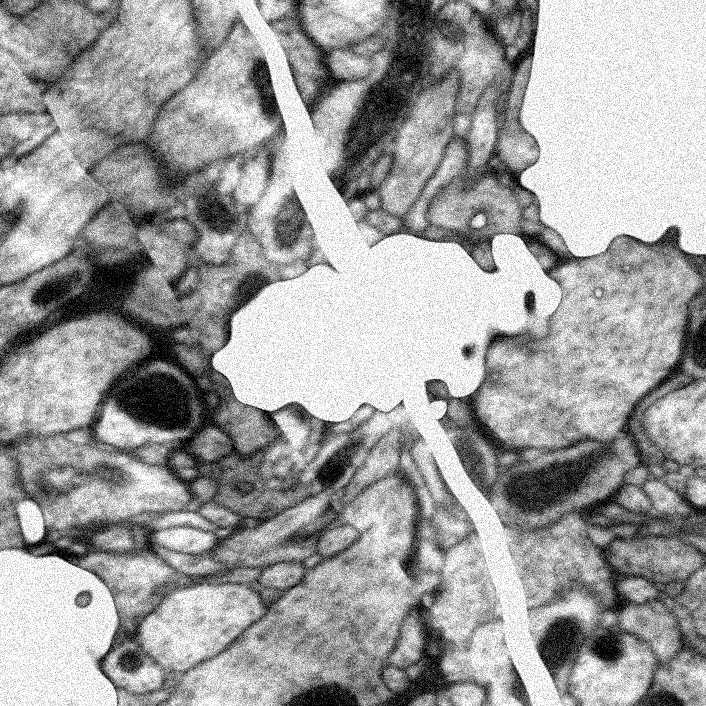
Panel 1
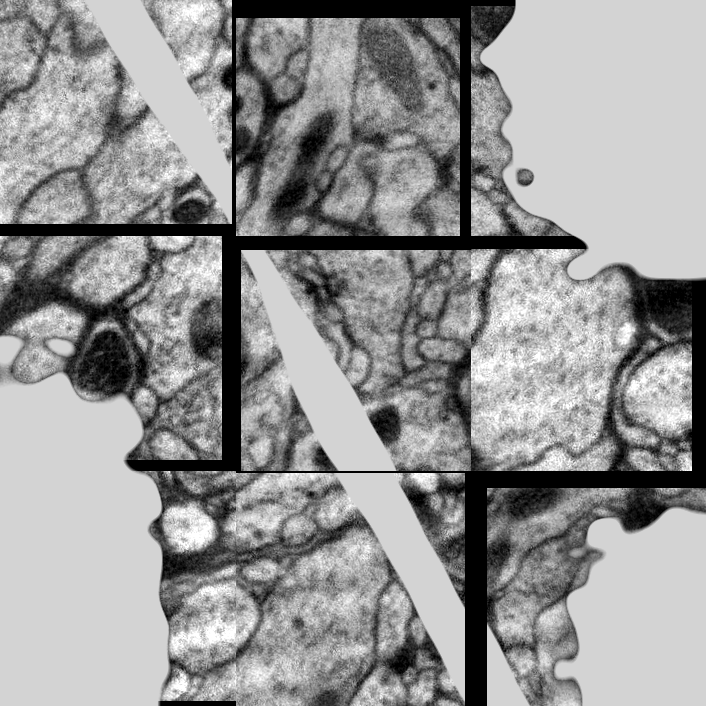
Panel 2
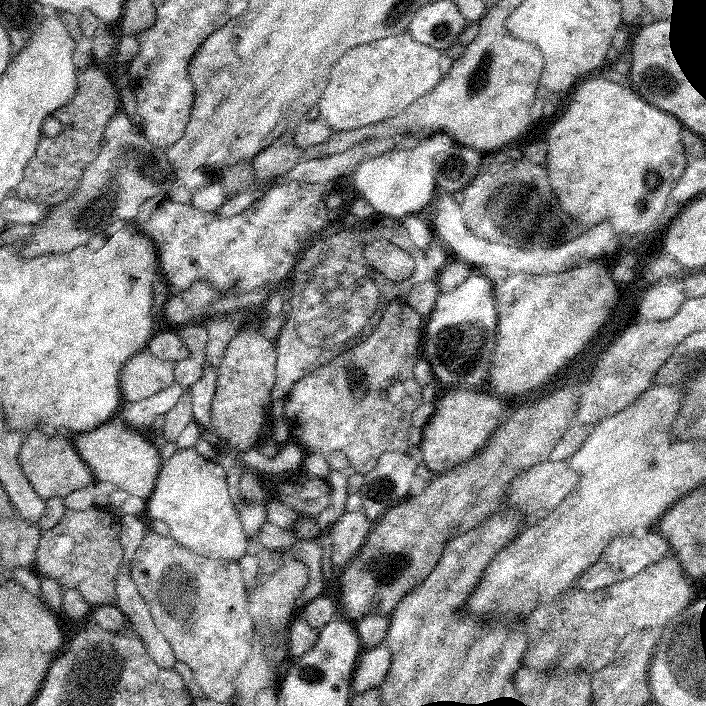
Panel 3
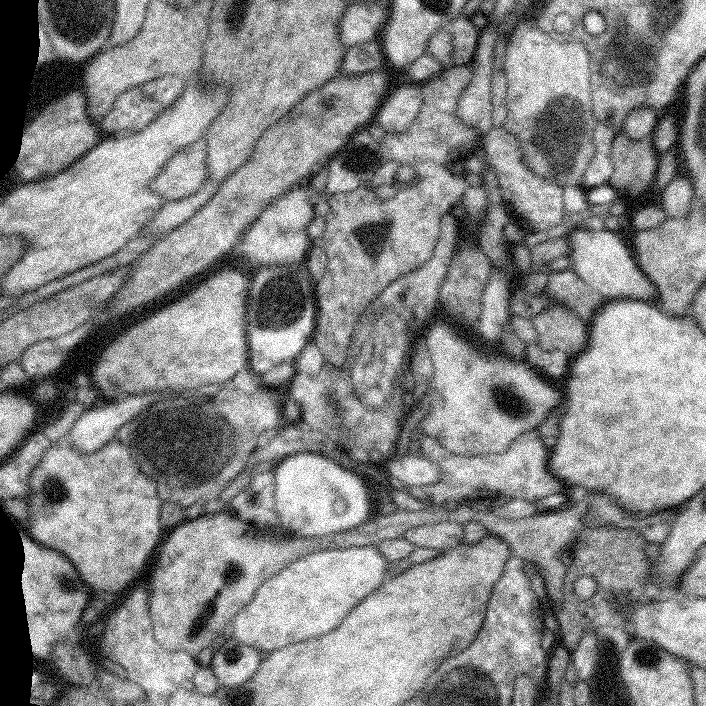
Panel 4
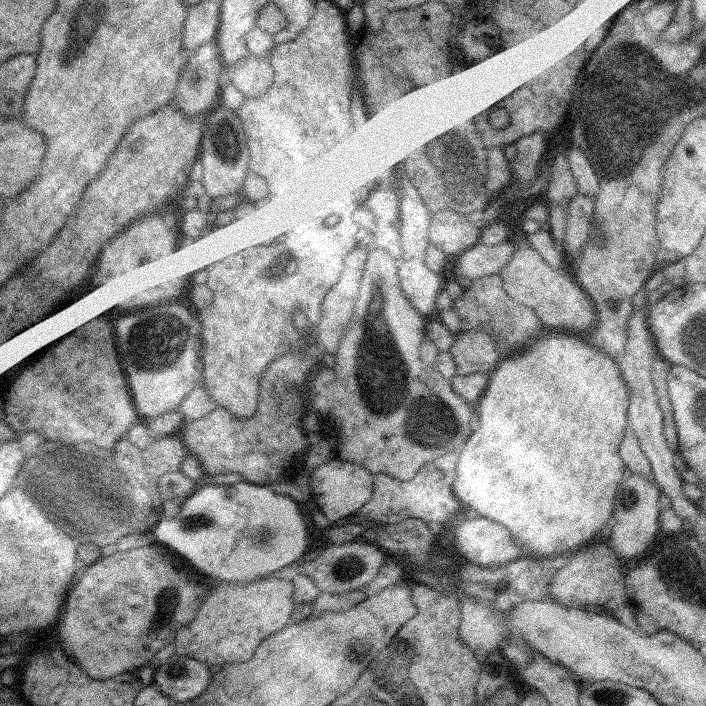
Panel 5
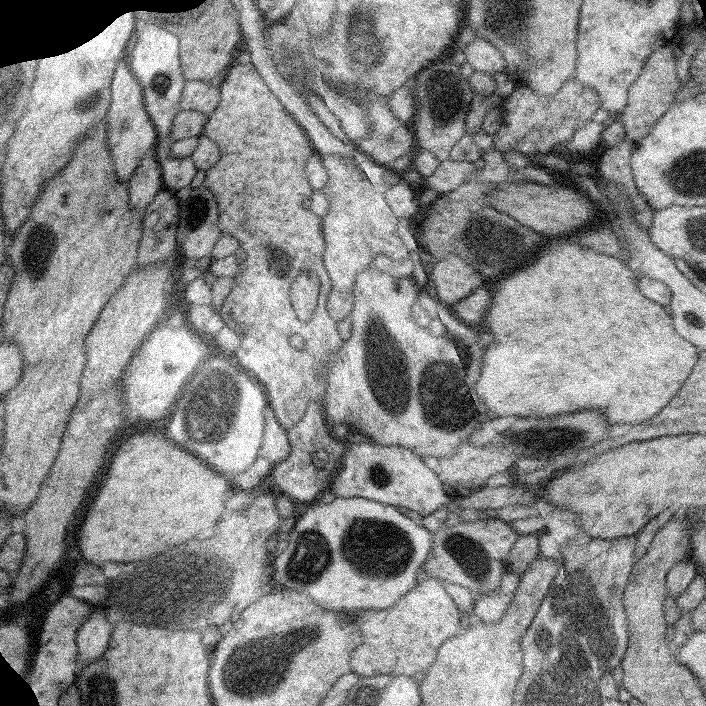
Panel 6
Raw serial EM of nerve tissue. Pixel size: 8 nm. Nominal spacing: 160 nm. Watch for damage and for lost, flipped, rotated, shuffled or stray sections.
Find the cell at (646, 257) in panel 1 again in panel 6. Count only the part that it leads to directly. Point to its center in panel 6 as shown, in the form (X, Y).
(601, 345)

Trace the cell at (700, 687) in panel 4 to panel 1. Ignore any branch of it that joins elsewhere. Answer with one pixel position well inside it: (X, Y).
(654, 622)

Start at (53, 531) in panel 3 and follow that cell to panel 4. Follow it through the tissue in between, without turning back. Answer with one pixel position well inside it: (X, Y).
(635, 170)

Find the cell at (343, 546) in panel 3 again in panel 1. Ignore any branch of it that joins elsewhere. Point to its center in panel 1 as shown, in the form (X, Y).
(254, 175)

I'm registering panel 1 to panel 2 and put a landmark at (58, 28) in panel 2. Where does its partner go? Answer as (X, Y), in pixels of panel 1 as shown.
(126, 0)

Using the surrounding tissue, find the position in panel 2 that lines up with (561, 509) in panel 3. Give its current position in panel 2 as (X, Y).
(6, 196)

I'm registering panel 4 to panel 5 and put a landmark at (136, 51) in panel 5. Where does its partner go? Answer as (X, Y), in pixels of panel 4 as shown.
(266, 69)

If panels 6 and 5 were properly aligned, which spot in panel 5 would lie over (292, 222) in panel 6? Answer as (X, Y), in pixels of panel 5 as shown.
(325, 226)

